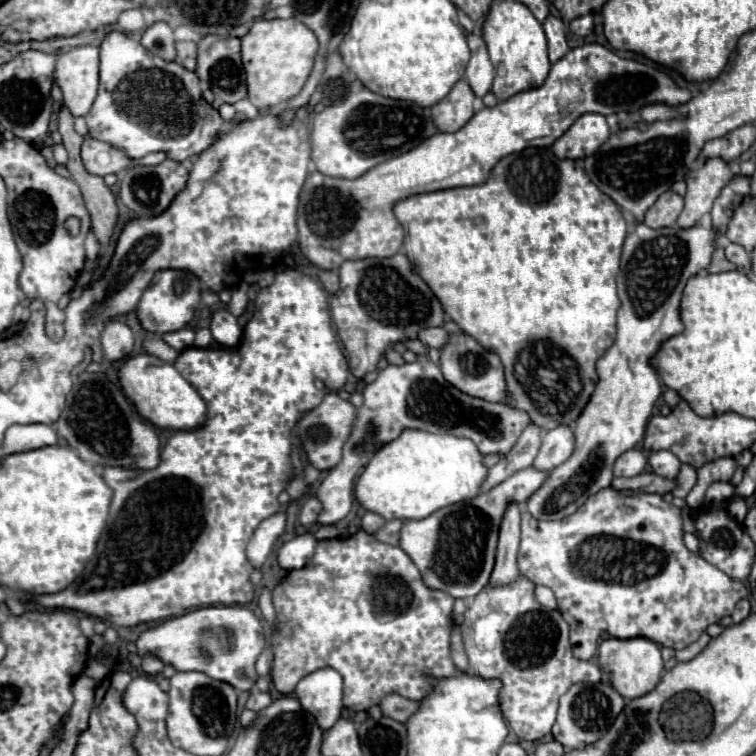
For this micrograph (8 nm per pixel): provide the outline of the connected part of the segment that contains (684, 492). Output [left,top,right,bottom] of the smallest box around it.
[672,464,696,499]

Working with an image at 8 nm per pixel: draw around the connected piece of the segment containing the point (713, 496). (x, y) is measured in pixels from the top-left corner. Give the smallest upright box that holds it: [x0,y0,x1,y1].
[706,483,734,501]

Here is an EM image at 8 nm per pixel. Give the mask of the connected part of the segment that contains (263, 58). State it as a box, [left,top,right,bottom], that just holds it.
[240,19,318,111]

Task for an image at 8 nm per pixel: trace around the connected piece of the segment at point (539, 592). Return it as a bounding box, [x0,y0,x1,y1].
[534,585,556,609]

